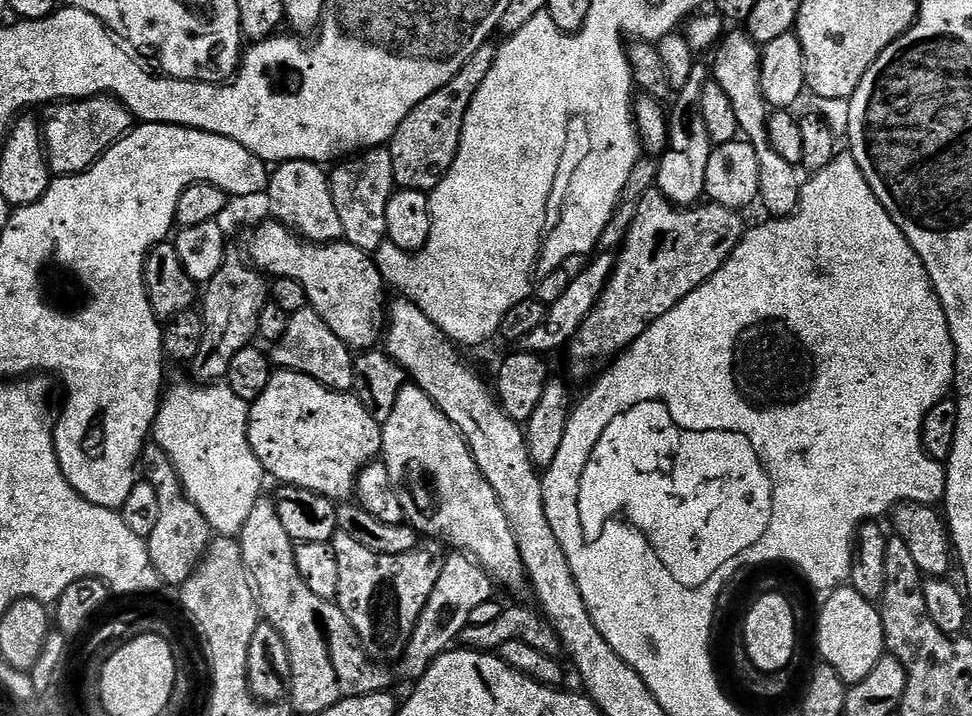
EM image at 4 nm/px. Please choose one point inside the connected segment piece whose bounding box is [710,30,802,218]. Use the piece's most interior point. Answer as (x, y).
(736, 67)

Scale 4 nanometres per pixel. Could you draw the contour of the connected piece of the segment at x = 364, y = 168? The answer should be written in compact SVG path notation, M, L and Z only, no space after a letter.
M387 147L369 148L351 158L345 158L331 169L332 197L342 218L344 240L364 252L374 254L387 241L386 206L393 192L397 191L394 162Z

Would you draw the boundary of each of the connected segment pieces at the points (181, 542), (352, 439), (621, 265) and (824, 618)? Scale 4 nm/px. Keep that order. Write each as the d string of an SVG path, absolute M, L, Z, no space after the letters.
M149 442L144 445L139 467L142 469L143 479L148 480L150 486L154 486L156 495L156 521L154 534L150 534L147 540L148 557L150 562L154 562L154 570L158 570L160 579L165 585L185 584L199 568L214 533L208 527L206 518L202 518L202 510L198 510L198 506L194 506L192 499L186 494L178 478L178 470L174 470L170 454L166 454L166 450L162 450L160 444Z
M276 370L273 371L266 390L262 390L262 394L257 400L251 401L248 410L248 441L250 442L250 450L254 450L258 462L271 479L273 476L274 479L281 480L279 482L281 485L317 492L333 502L344 502L355 493L356 479L360 470L381 455L384 446L384 434L381 421L374 419L370 414L370 410L366 410L366 406L362 406L360 399L352 392L336 392L333 388L322 386L317 380L310 378L306 374Z
M651 188L642 198L642 202L638 204L638 214L634 214L634 222L630 226L630 230L626 234L623 244L618 249L616 256L616 265L612 271L612 276L606 282L606 286L602 290L599 302L594 306L594 310L590 310L590 314L586 318L586 322L582 322L582 326L574 334L571 344L567 345L566 352L572 355L572 372L576 376L584 376L591 370L595 364L611 361L613 358L619 357L625 348L631 348L635 344L639 336L652 326L654 322L658 322L658 318L662 318L670 310L674 310L674 306L678 306L678 302L682 302L682 298L686 298L686 294L690 294L694 290L698 290L702 286L702 282L706 282L715 272L721 271L724 265L729 263L732 258L732 252L738 246L738 242L744 237L746 231L746 223L739 211L734 208L727 208L721 204L711 202L701 203L699 206L691 208L678 208L660 193L659 188Z
M841 586L827 593L828 601L820 608L820 617L816 620L816 648L820 651L819 659L829 664L843 678L845 685L851 686L862 682L870 670L886 654L884 646L884 627L879 607L873 601L862 598L851 586Z

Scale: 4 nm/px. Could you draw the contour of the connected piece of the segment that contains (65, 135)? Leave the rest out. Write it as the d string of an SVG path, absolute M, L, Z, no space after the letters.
M90 96L87 100L60 102L51 109L48 121L43 121L44 155L48 158L48 171L53 177L76 176L97 164L120 139L128 135L134 127L134 117L130 109L115 96Z

